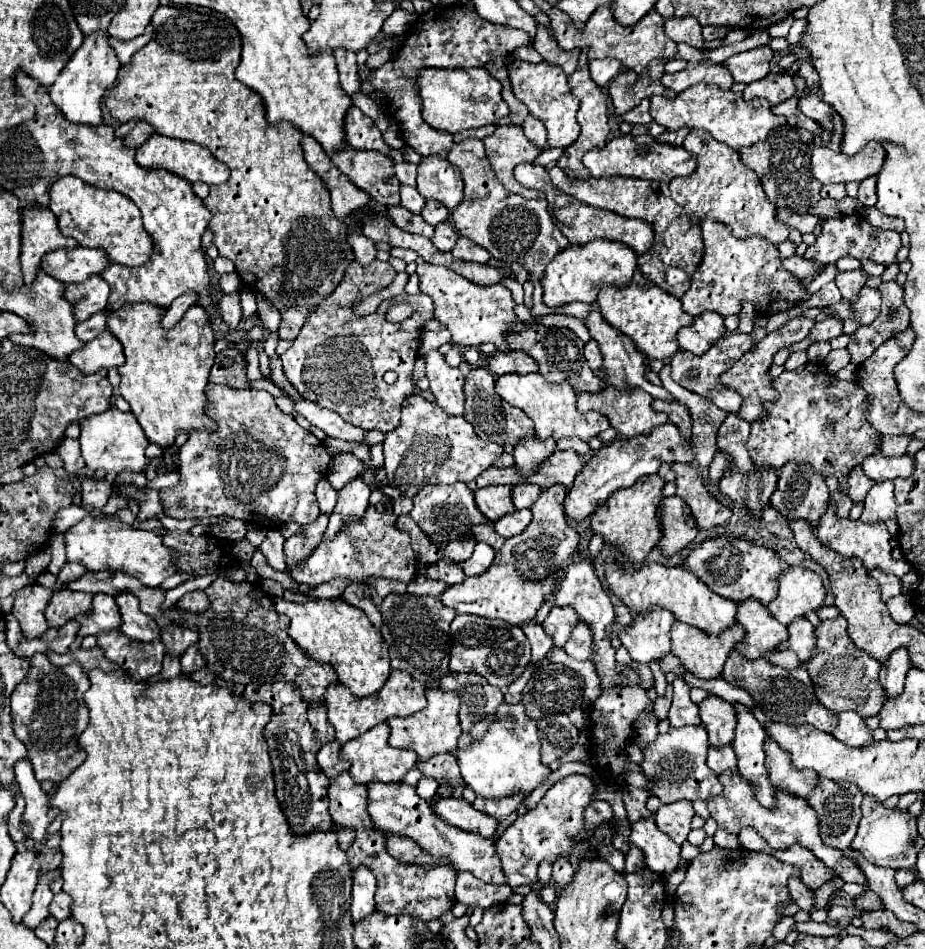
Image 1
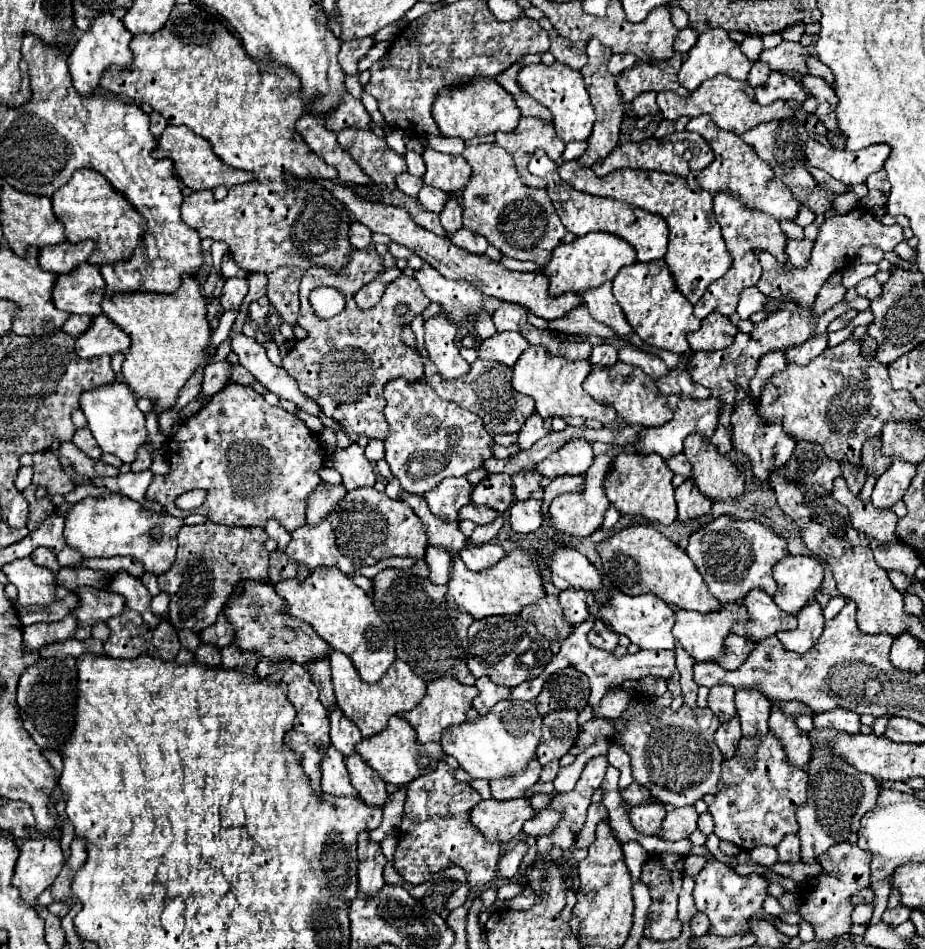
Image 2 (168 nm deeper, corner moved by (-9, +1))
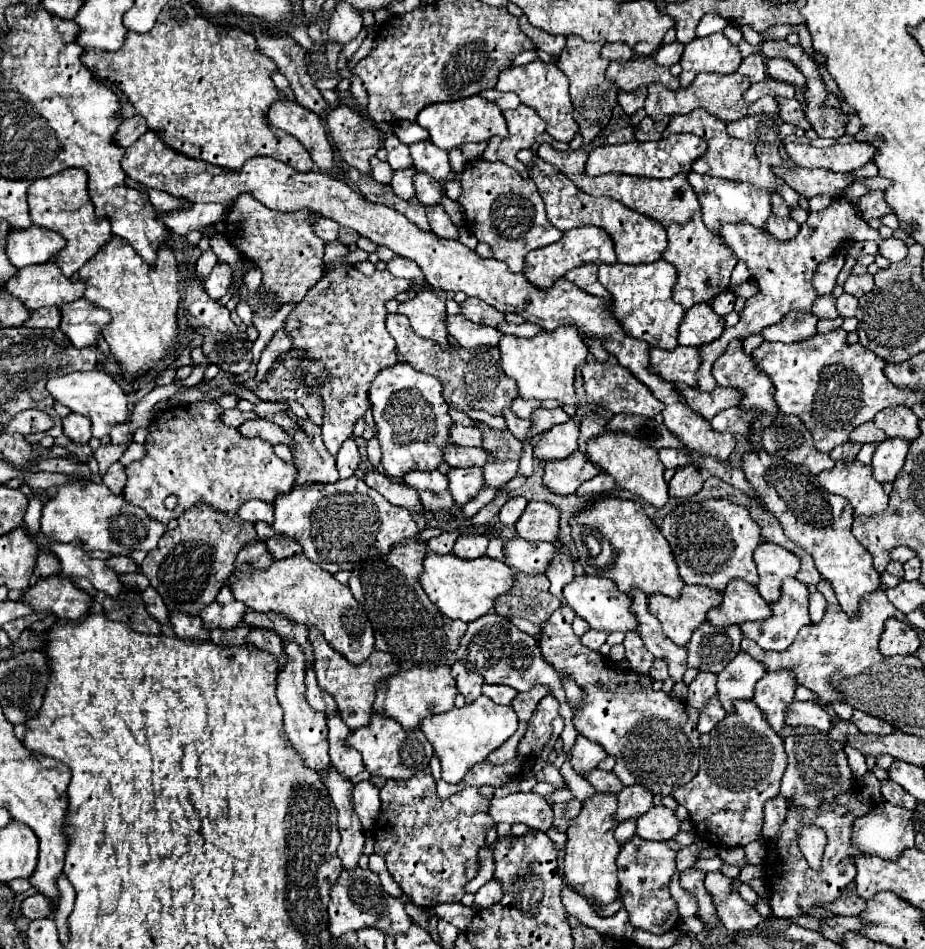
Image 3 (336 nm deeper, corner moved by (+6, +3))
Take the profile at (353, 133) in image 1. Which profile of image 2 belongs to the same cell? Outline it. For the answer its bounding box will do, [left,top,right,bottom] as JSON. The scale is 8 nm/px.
[326,94,372,132]

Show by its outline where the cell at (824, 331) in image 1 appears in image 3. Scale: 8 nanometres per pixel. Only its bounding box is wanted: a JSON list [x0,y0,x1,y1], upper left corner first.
[811,294,837,318]

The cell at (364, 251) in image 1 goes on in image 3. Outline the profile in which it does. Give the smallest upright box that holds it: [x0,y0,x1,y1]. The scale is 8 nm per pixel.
[313,218,339,242]

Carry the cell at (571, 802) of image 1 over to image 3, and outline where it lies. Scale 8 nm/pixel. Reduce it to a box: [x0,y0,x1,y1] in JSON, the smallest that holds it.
[571,736,607,774]

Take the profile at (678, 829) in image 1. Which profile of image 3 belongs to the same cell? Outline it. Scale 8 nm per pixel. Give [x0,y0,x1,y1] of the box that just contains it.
[637,806,679,842]

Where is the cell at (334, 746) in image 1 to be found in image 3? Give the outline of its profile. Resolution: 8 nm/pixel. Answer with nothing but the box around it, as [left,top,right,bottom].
[305,666,337,714]

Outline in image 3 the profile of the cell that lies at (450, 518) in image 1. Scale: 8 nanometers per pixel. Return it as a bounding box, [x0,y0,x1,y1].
[403,470,447,492]

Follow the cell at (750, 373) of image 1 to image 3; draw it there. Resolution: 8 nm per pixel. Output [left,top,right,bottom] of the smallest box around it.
[813,252,845,294]

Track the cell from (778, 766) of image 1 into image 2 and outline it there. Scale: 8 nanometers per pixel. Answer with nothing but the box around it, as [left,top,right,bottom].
[768,710,812,770]

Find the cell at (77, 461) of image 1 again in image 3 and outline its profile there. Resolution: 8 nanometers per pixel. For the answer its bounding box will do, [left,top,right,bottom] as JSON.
[63,412,91,444]

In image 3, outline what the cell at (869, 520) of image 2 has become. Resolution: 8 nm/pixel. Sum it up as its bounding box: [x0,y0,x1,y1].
[817,460,889,516]

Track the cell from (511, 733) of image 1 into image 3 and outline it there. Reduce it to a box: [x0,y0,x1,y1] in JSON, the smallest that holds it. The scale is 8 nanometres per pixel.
[419,694,517,784]

